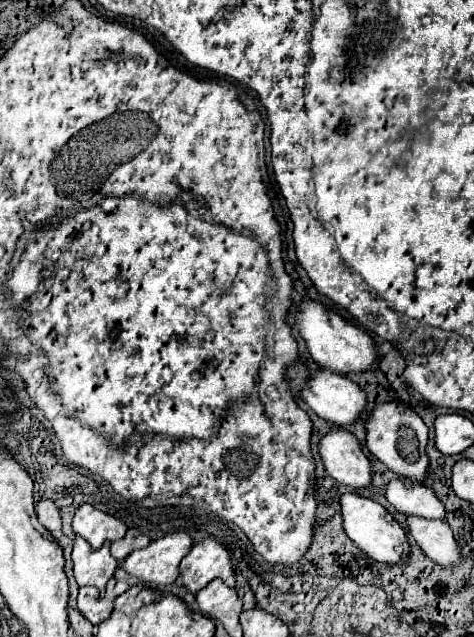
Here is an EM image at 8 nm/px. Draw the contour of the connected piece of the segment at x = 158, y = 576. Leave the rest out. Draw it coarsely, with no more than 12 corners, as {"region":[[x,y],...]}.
{"region":[[183,531],[129,553],[123,569],[147,587],[171,585],[191,549]]}

